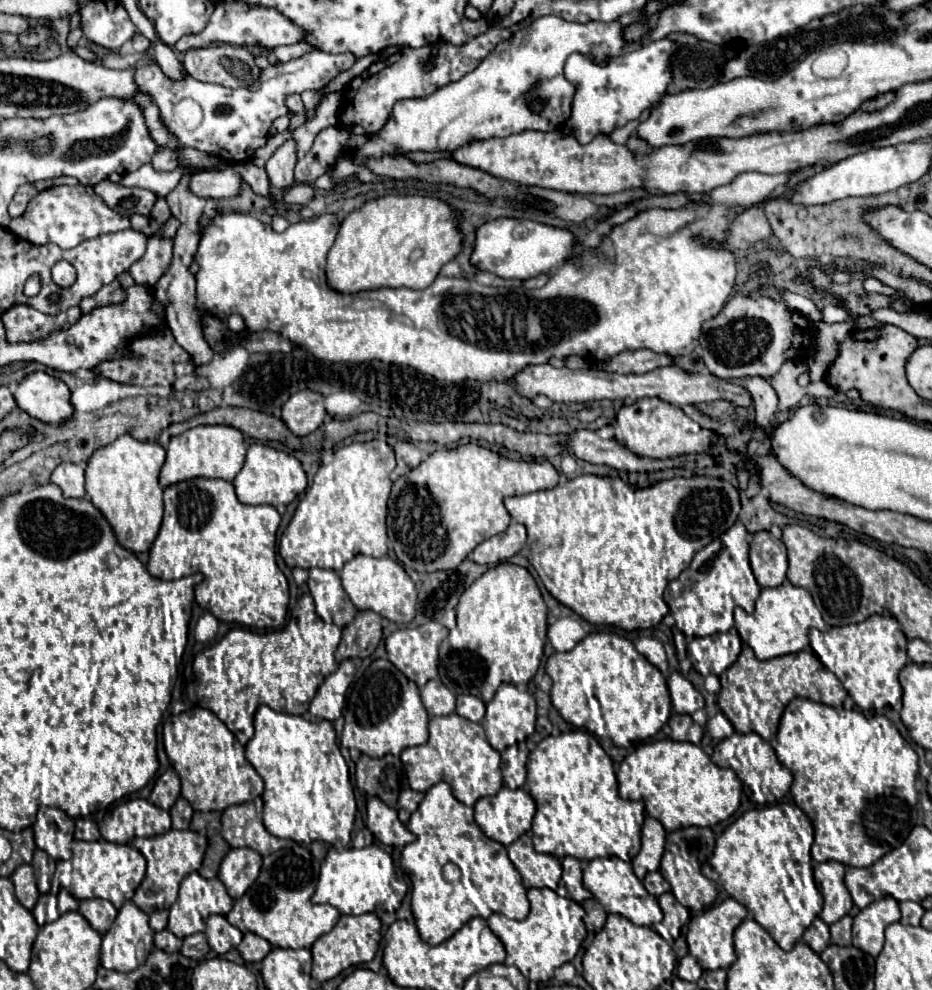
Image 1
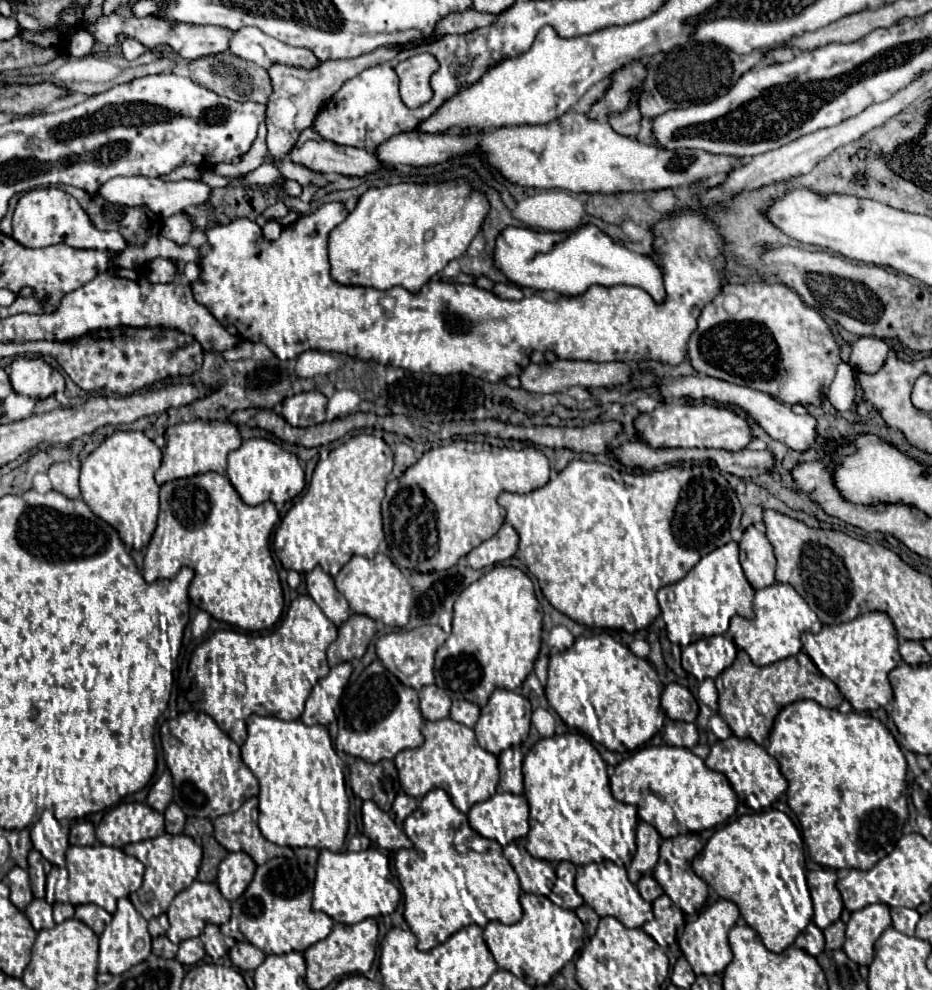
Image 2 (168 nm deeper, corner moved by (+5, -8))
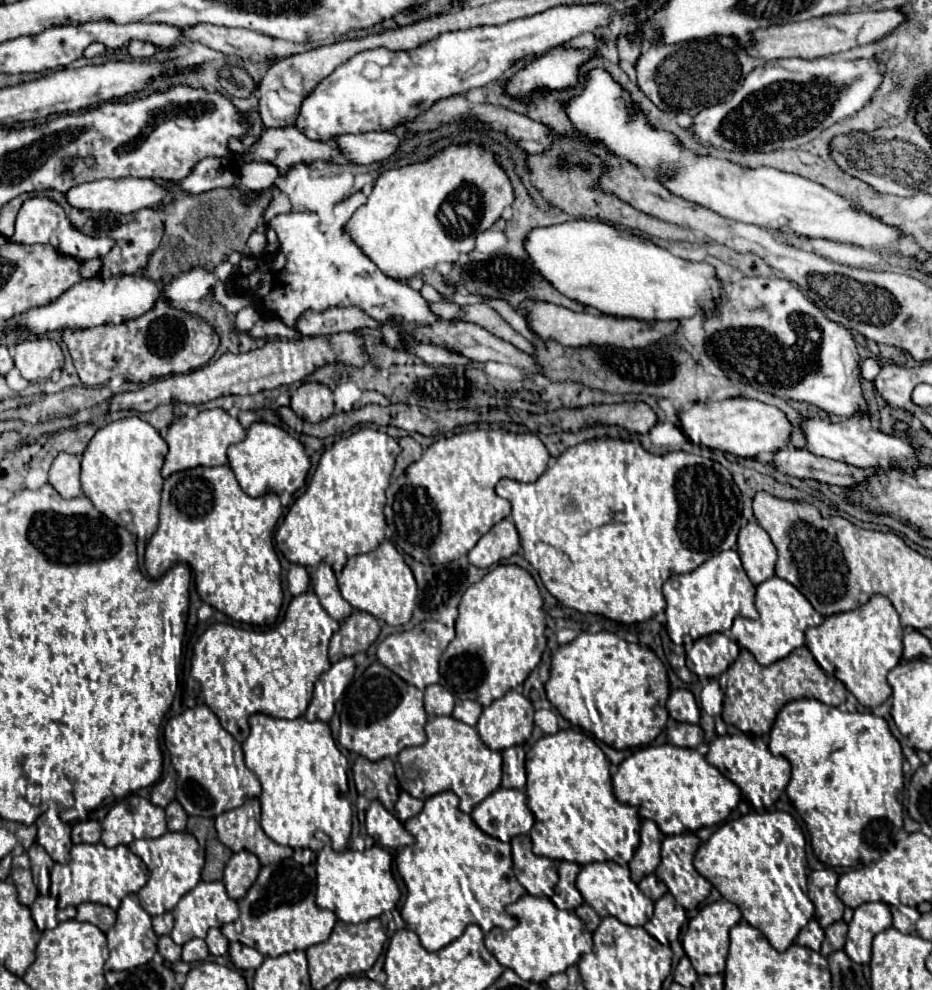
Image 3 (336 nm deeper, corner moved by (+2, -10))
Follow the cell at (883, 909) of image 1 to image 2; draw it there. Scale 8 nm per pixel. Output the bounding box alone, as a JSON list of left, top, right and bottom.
[844,904,892,966]

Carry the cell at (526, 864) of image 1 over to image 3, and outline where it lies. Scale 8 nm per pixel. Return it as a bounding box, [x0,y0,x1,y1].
[511,834,557,896]

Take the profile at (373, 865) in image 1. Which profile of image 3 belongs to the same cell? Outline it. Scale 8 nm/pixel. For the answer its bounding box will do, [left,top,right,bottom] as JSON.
[315,845,401,924]

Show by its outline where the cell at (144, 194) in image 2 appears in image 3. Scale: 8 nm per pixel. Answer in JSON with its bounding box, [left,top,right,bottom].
[65,178,169,214]

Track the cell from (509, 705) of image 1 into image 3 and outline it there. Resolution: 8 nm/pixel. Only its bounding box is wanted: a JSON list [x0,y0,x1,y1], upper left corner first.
[476,690,533,750]

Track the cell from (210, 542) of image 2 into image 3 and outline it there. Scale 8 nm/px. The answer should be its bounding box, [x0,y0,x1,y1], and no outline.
[145,464,283,626]

